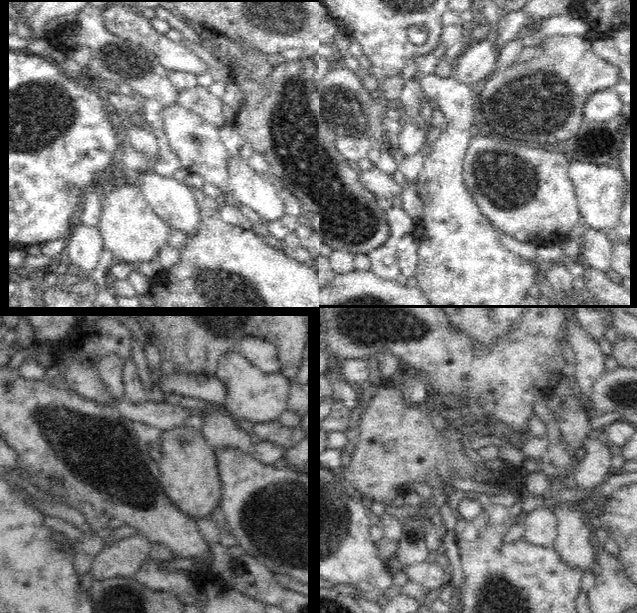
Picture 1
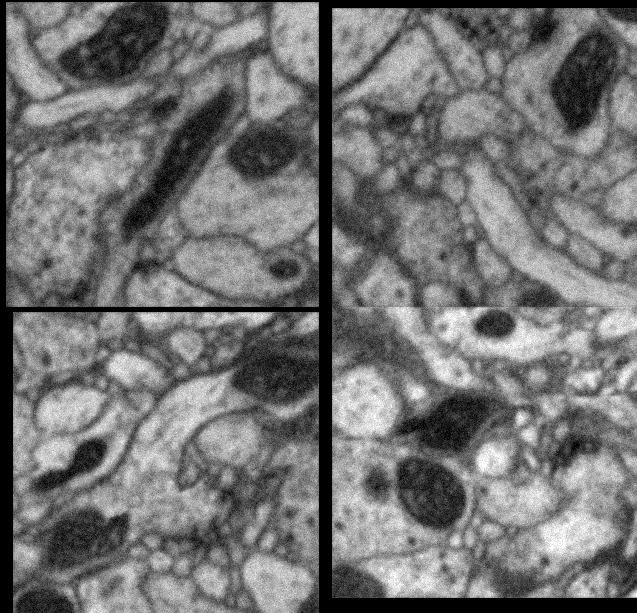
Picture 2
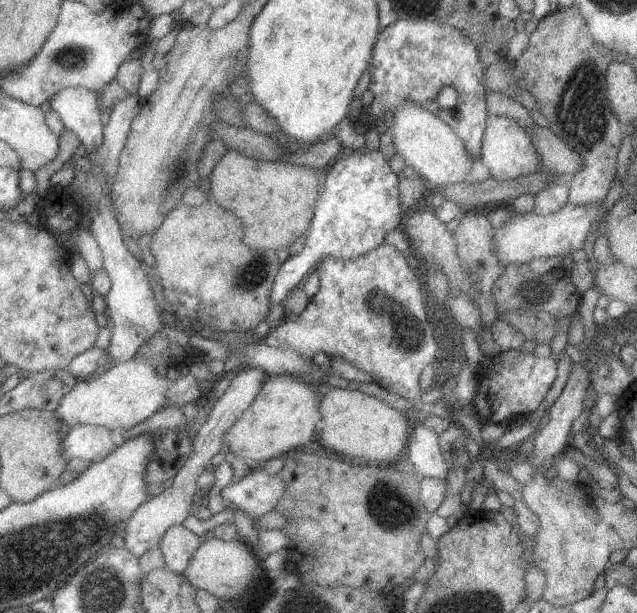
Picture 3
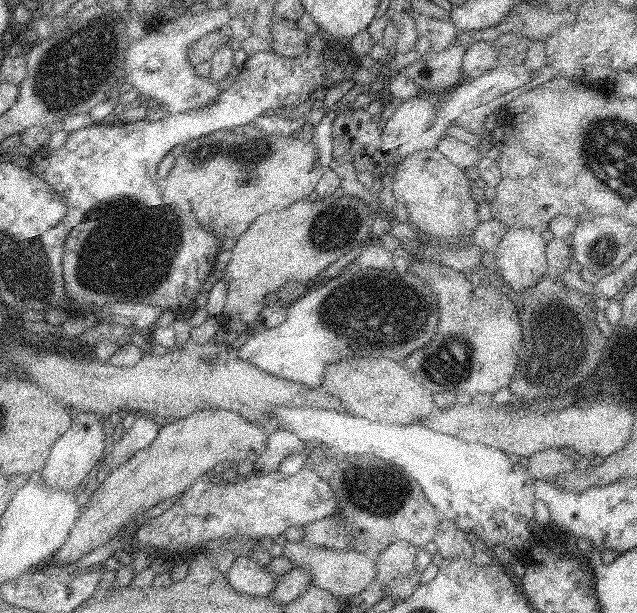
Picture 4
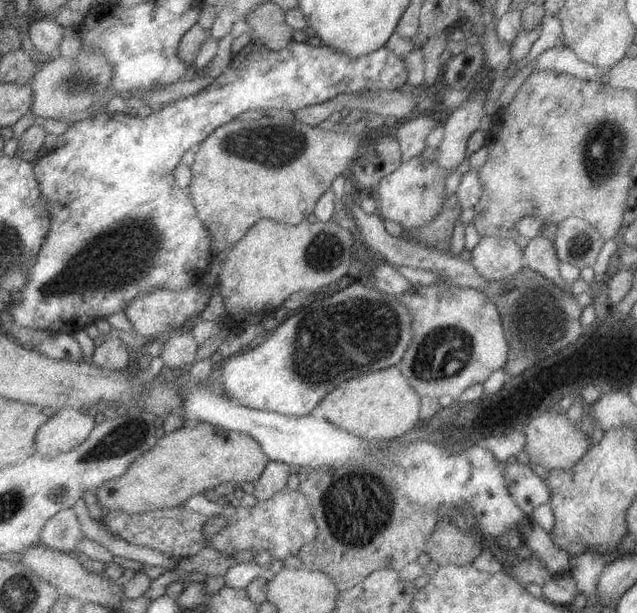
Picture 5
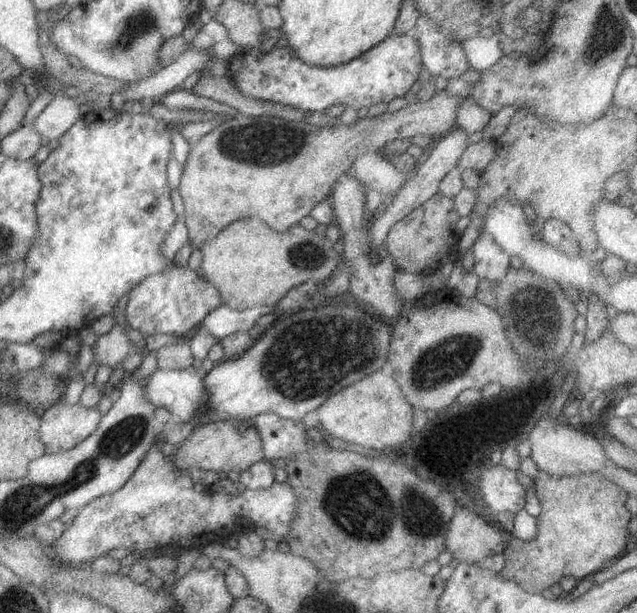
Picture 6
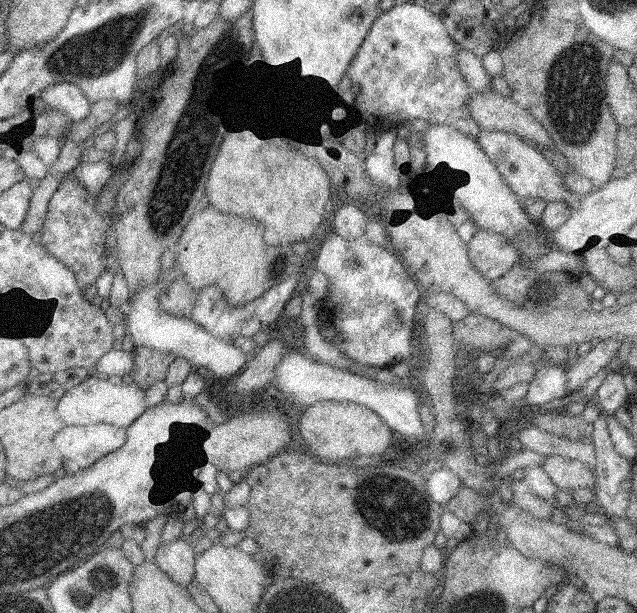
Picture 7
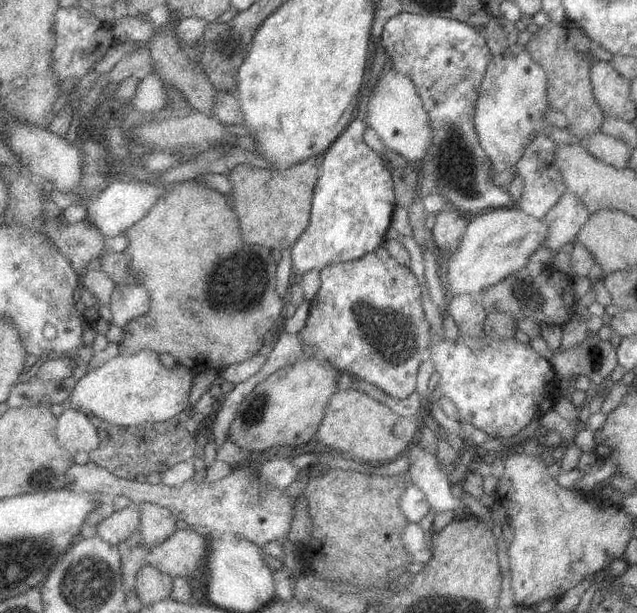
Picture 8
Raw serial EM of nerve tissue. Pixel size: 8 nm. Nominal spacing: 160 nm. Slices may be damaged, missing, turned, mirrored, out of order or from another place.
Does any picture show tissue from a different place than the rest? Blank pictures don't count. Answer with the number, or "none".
1

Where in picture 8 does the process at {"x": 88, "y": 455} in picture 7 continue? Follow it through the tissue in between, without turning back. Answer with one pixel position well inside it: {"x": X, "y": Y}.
{"x": 74, "y": 431}

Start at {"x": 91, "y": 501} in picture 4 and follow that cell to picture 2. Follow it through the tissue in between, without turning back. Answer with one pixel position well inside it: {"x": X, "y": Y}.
{"x": 233, "y": 439}

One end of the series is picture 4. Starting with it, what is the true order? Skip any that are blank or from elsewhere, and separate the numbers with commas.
4, 5, 6, 2, 7, 3, 8

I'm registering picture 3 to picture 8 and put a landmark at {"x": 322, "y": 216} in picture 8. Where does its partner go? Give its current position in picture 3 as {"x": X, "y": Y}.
{"x": 322, "y": 223}

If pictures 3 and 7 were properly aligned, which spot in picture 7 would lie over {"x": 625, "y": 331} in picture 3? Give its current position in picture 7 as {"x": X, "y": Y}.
{"x": 628, "y": 327}

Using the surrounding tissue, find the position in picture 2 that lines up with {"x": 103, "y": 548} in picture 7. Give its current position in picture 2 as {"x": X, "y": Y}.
{"x": 129, "y": 552}

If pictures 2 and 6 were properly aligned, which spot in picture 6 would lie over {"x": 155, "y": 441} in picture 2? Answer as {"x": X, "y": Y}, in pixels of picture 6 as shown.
{"x": 158, "y": 448}

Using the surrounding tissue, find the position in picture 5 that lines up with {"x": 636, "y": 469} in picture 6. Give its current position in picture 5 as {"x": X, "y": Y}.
{"x": 636, "y": 460}

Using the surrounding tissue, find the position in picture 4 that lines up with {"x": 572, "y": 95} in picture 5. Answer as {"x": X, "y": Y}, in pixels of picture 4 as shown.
{"x": 583, "y": 112}

